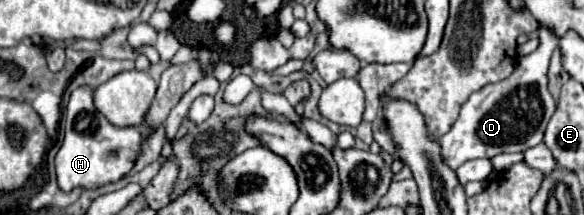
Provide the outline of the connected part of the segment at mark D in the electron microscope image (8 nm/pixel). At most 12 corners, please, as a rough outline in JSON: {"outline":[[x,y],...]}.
{"outline":[[558,39],[482,87],[440,137],[450,169],[542,143]]}

